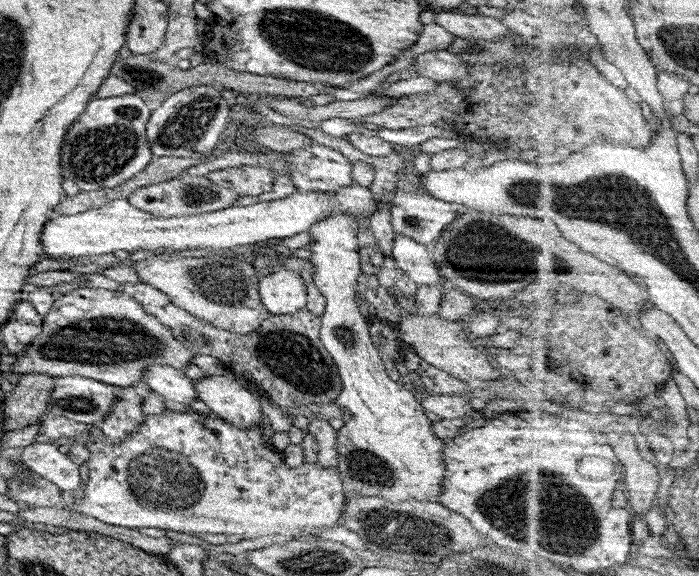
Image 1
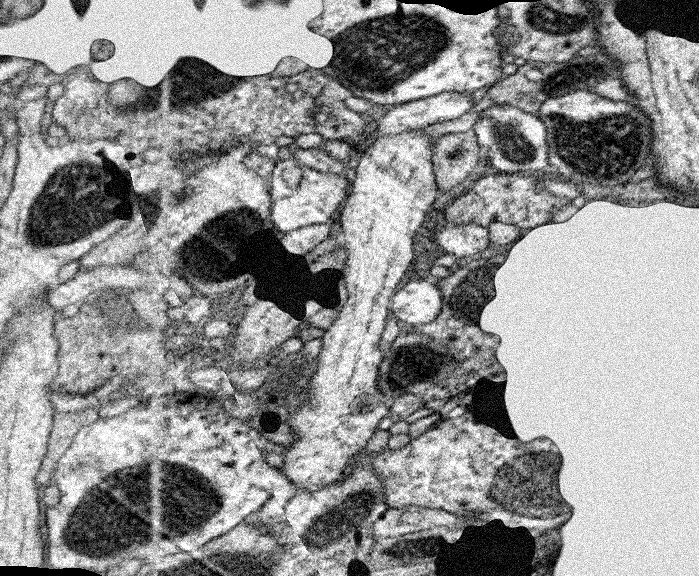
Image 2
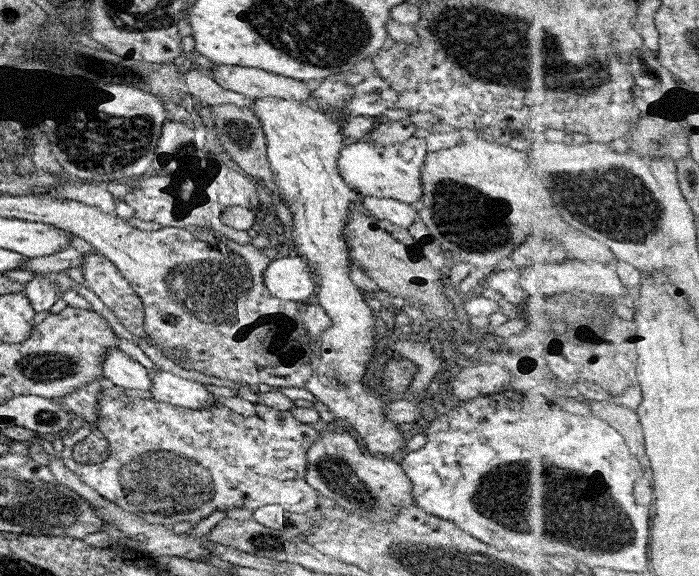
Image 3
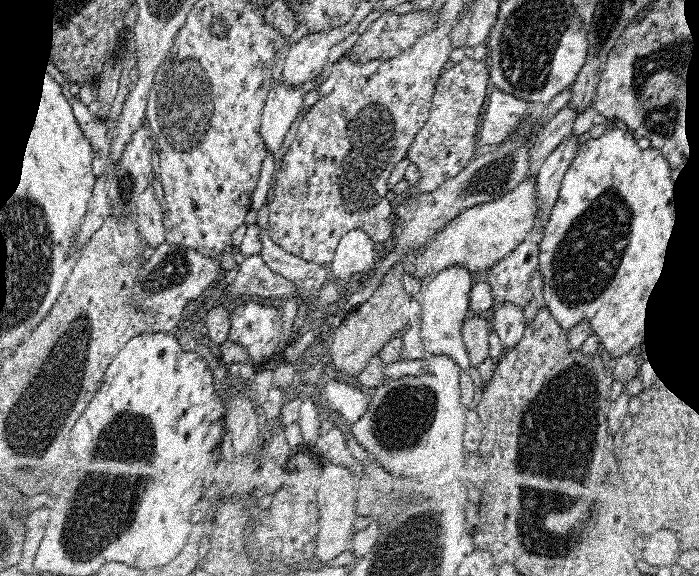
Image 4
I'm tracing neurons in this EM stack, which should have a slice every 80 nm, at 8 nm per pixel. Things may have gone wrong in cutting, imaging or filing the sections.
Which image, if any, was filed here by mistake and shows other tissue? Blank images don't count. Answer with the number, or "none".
none

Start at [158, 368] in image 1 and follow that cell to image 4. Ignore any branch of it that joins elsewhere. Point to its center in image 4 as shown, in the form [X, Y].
[305, 58]

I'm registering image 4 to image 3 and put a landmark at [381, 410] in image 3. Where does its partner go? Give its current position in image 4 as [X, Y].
[222, 319]

